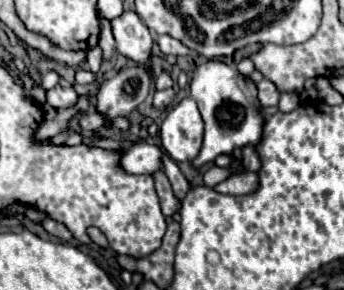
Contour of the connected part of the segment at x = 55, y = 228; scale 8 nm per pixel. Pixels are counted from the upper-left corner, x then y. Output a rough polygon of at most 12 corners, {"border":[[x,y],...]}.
{"border":[[42,220],[42,226],[48,234],[70,240],[70,234],[62,224],[54,220]]}

